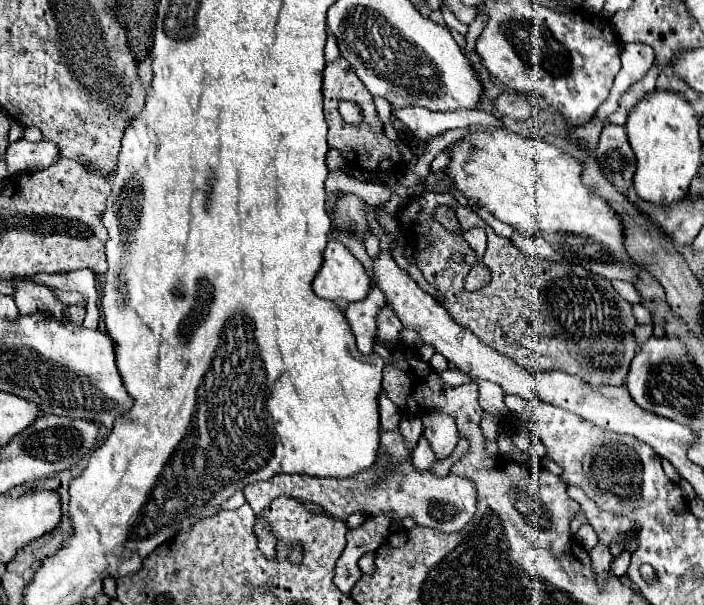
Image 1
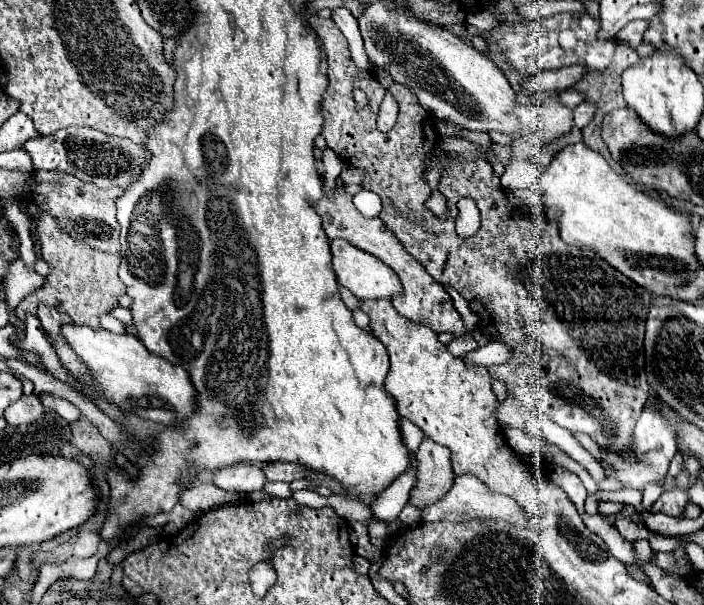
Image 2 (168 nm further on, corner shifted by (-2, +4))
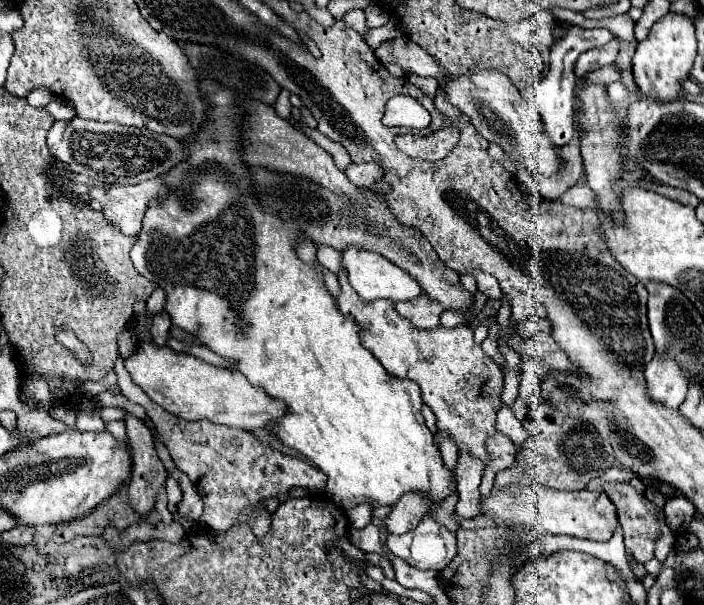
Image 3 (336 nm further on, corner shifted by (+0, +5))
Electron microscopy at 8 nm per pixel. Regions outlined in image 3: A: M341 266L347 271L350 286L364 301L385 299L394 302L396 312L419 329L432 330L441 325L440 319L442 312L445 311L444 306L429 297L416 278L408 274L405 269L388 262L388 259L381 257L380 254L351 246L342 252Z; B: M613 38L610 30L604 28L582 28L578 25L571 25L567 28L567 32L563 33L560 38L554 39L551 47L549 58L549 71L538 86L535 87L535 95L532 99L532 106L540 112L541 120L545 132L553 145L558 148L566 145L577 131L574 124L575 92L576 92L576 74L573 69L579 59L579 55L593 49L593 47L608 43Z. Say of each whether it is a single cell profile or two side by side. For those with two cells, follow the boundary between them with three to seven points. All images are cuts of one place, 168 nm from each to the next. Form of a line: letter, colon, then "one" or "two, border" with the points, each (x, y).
A: two, border (425, 292), (421, 292), (411, 299), (399, 300), (395, 304)
B: one

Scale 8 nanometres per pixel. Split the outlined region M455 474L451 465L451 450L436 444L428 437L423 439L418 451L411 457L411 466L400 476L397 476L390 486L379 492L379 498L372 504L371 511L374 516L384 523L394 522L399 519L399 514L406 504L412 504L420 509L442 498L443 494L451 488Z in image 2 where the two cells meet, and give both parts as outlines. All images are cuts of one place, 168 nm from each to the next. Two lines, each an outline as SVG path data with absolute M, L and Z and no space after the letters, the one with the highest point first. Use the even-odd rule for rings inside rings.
M428 437L420 443L414 457L418 465L417 481L410 491L409 504L422 509L446 494L455 474L452 471L451 450Z
M411 457L411 466L400 476L397 476L390 486L379 492L379 498L372 504L374 516L384 523L399 519L404 506L409 503L409 494L417 481L416 457Z

